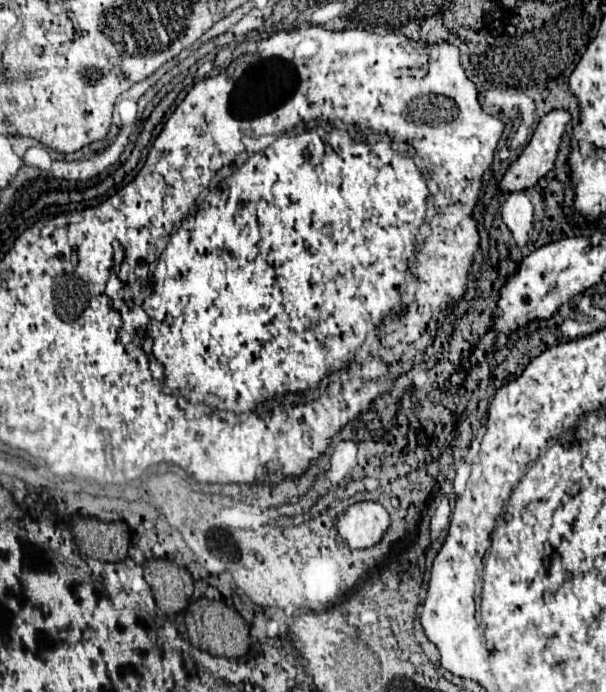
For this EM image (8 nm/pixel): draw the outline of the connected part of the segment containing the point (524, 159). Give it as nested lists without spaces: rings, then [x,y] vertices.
[[[554,110],[554,112],[546,114],[540,120],[540,124],[536,126],[536,132],[534,132],[530,144],[524,148],[524,152],[518,156],[518,160],[510,164],[508,172],[504,174],[504,178],[500,182],[500,188],[506,192],[520,192],[520,190],[532,188],[542,176],[546,176],[554,168],[554,162],[556,162],[556,156],[558,156],[558,150],[560,150],[560,144],[562,144],[562,138],[566,134],[566,126],[570,120],[572,120],[572,116],[568,110]]]

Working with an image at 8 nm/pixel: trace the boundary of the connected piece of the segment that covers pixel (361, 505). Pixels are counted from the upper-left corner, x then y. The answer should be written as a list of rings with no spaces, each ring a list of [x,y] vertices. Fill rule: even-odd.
[[[358,502],[338,516],[338,534],[350,548],[372,548],[390,530],[390,514],[378,502]]]

